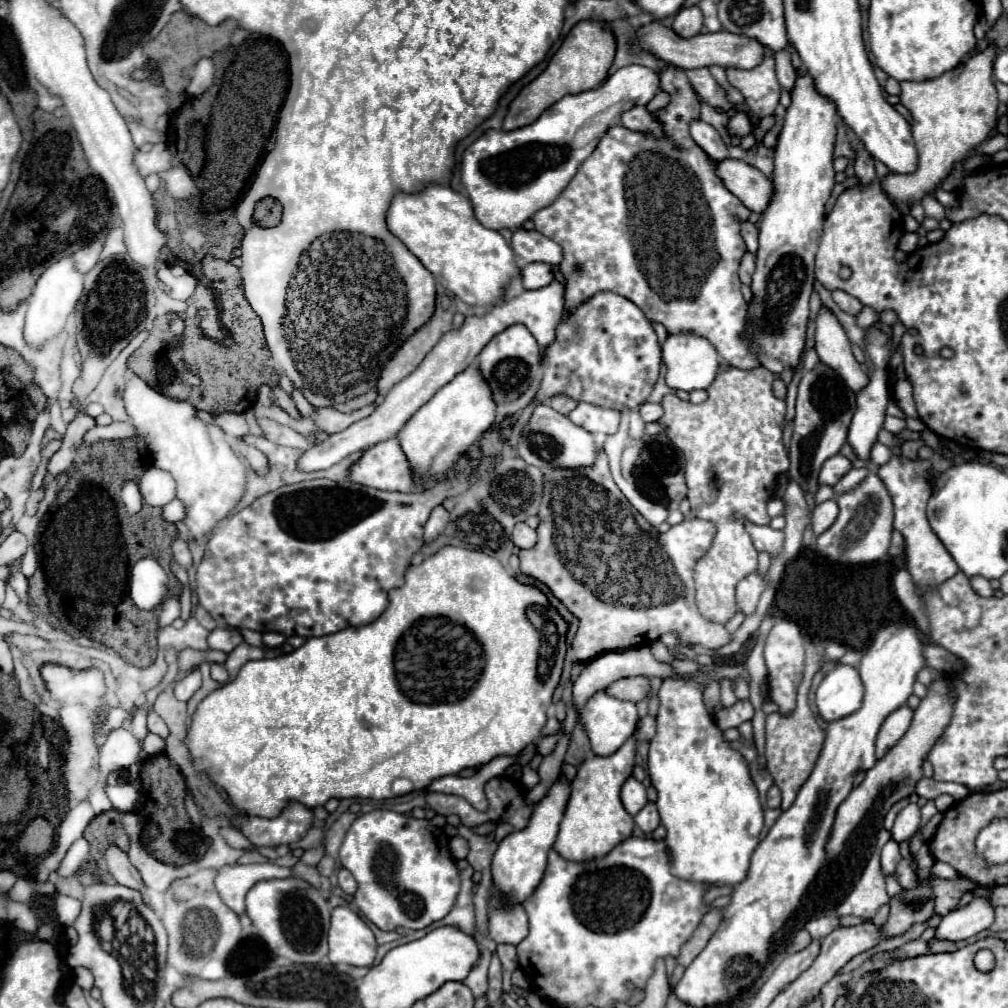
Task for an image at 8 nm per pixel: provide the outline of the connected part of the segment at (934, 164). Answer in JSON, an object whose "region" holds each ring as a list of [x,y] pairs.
{"region":[[[987,47],[983,53],[973,55],[965,65],[947,71],[933,81],[903,81],[901,103],[911,113],[913,139],[919,153],[919,163],[913,173],[887,173],[881,179],[883,193],[893,201],[901,215],[909,213],[913,203],[919,203],[925,195],[941,185],[951,173],[957,161],[963,161],[971,151],[989,137],[997,121],[997,91],[993,85],[993,59],[995,47]]]}

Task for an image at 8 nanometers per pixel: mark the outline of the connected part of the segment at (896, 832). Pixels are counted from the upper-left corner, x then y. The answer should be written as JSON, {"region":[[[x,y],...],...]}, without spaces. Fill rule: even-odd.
{"region":[[[909,803],[907,807],[903,807],[895,819],[895,825],[891,829],[891,835],[897,843],[911,839],[917,831],[919,831],[919,823],[921,823],[921,815],[919,815],[919,805],[917,803]]]}

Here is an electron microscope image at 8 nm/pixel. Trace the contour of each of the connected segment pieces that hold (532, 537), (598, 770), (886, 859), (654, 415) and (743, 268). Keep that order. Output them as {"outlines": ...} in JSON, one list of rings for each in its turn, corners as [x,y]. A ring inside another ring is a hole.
{"outlines":[[[[517,523],[515,529],[513,529],[513,535],[511,535],[513,543],[519,547],[519,549],[529,549],[537,543],[537,533],[535,529],[531,529],[529,525],[525,523]]],[[[631,735],[613,755],[609,757],[591,757],[591,759],[585,759],[577,771],[577,777],[571,781],[571,795],[569,795],[569,801],[567,801],[567,809],[565,809],[565,815],[563,815],[563,821],[561,821],[561,829],[559,829],[559,835],[557,835],[557,841],[553,845],[553,849],[567,861],[577,861],[577,863],[585,863],[585,861],[591,861],[591,859],[599,859],[599,857],[605,857],[615,845],[623,843],[625,839],[631,837],[633,833],[633,817],[625,811],[621,799],[619,799],[619,791],[621,791],[621,785],[625,783],[625,779],[631,775],[633,767],[635,767],[635,737]]],[[[889,839],[889,841],[885,843],[885,847],[883,847],[883,853],[881,853],[881,867],[883,867],[883,873],[885,873],[885,875],[895,873],[895,867],[897,867],[899,861],[901,861],[899,845],[897,845],[893,839]]],[[[643,403],[639,407],[639,415],[643,421],[657,421],[663,415],[663,407],[659,403]]],[[[745,253],[743,259],[741,259],[741,265],[739,265],[739,279],[749,285],[751,283],[751,275],[755,271],[755,255],[753,253]]]]}

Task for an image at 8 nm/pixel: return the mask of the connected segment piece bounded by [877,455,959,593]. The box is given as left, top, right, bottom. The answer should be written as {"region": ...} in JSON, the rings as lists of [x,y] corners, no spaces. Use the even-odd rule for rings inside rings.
{"region":[[[903,455],[891,457],[891,461],[887,465],[877,469],[877,475],[885,483],[889,495],[893,499],[893,507],[895,507],[893,527],[897,531],[901,531],[901,535],[905,537],[907,567],[913,575],[913,581],[915,581],[919,593],[923,593],[925,587],[935,587],[937,583],[943,583],[945,579],[953,577],[959,571],[957,563],[953,561],[949,551],[943,547],[943,543],[937,539],[937,535],[929,527],[929,521],[925,515],[925,507],[927,507],[927,501],[931,497],[931,481],[929,481],[931,473],[929,473],[929,469],[931,469],[929,461],[923,461],[923,459],[909,461]]]}

